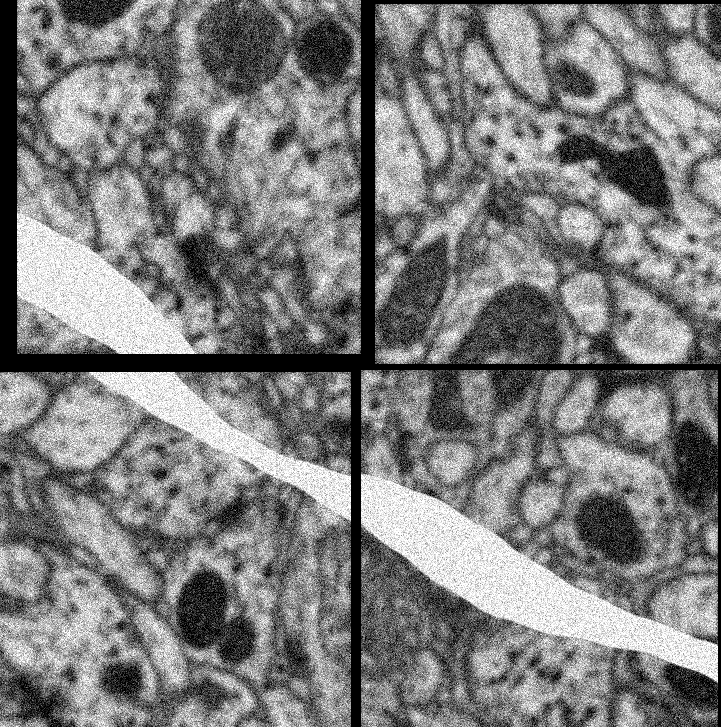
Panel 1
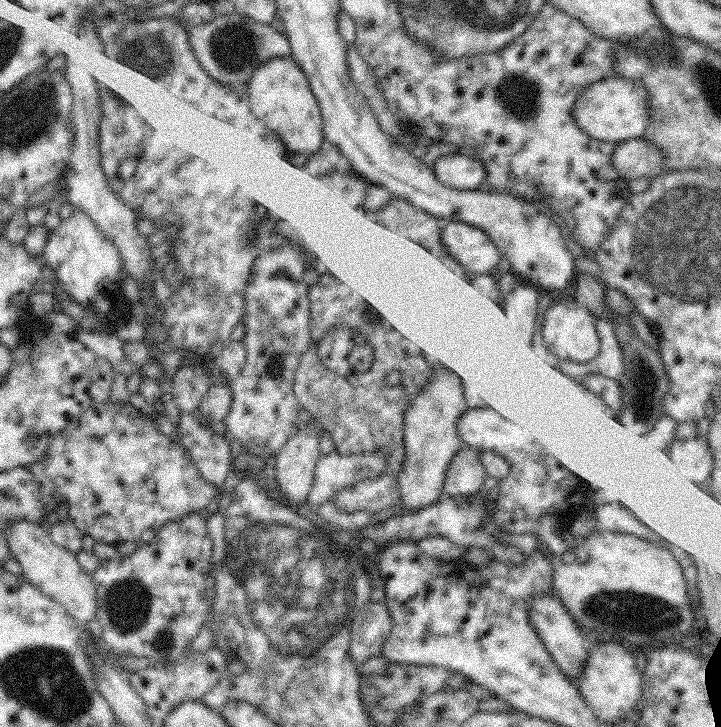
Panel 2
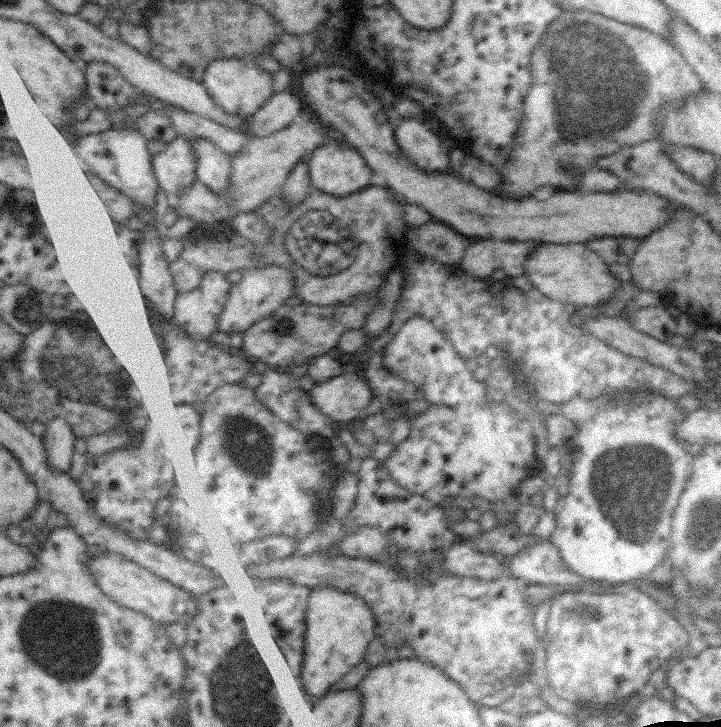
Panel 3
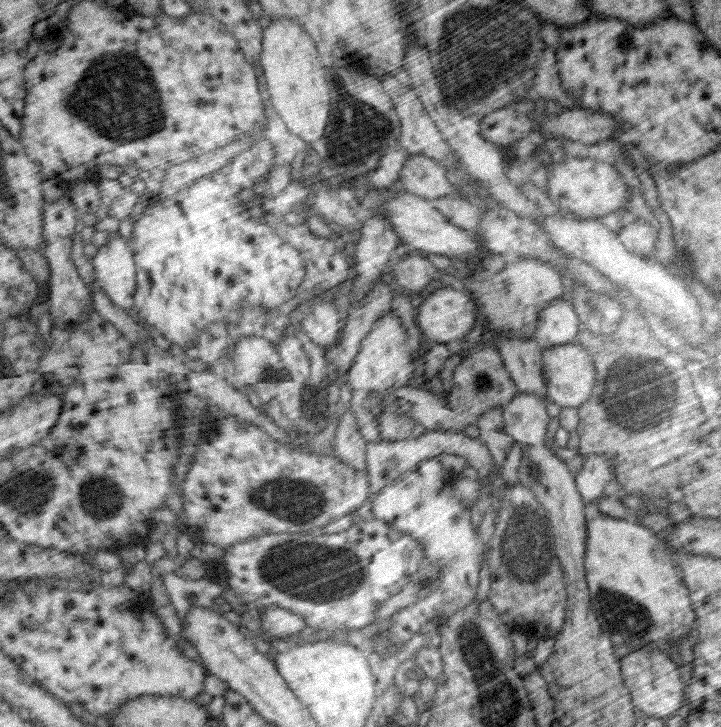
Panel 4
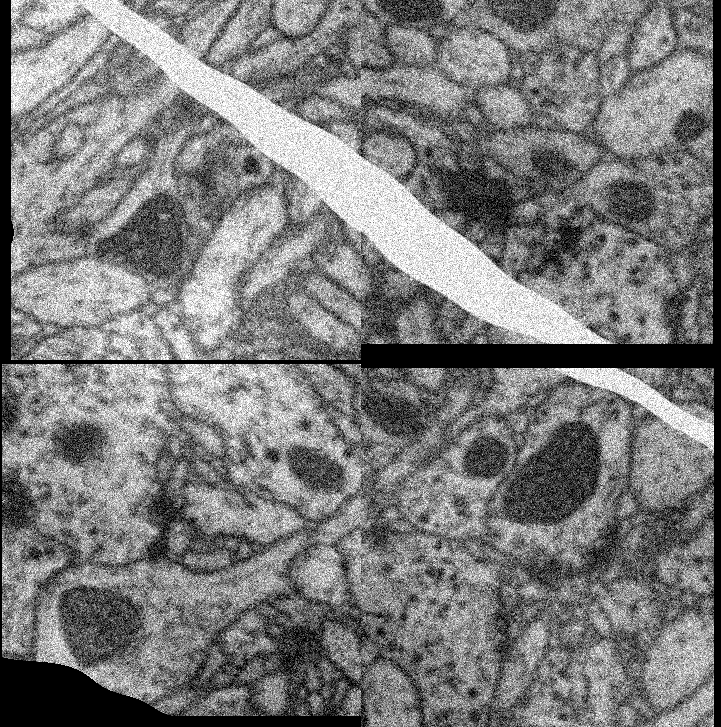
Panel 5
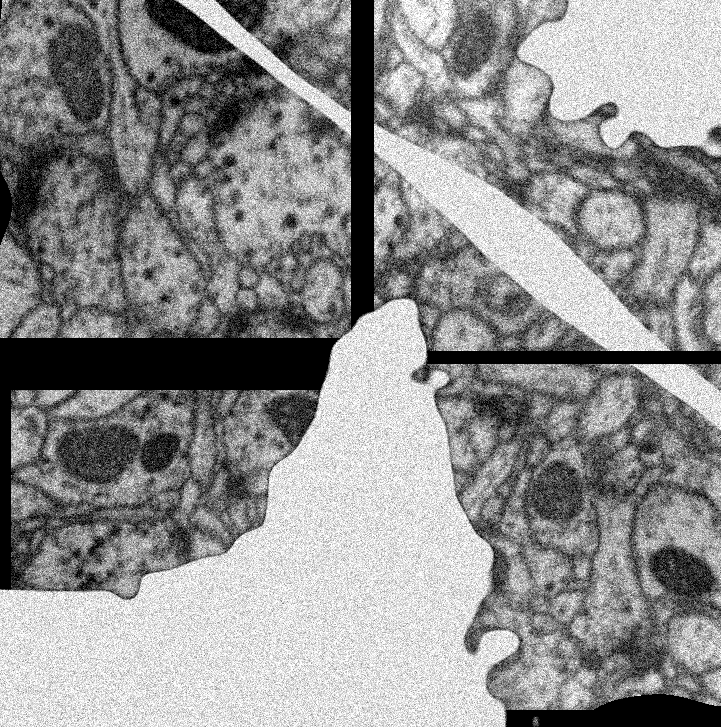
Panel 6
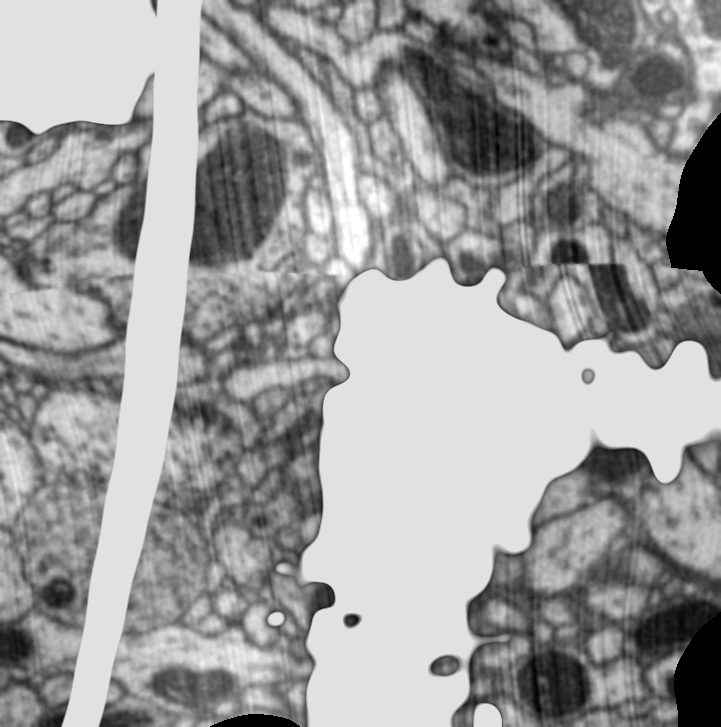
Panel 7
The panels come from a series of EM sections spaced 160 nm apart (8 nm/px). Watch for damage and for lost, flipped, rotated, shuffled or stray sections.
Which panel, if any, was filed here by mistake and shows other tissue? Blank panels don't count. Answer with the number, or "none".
7

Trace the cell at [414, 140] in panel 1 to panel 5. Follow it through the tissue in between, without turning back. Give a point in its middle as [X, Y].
[71, 294]

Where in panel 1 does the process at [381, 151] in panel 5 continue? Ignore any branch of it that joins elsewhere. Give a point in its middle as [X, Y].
[584, 292]

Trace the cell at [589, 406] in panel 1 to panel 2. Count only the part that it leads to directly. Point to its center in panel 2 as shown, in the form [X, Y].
[520, 310]

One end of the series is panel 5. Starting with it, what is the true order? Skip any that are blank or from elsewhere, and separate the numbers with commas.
5, 4, 6, 3, 2, 1

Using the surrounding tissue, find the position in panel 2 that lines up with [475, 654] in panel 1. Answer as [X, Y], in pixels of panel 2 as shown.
[426, 598]

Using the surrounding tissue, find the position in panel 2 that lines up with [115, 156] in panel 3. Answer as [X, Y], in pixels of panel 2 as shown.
[486, 524]

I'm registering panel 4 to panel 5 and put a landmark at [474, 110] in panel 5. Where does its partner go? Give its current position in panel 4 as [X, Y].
[509, 376]

